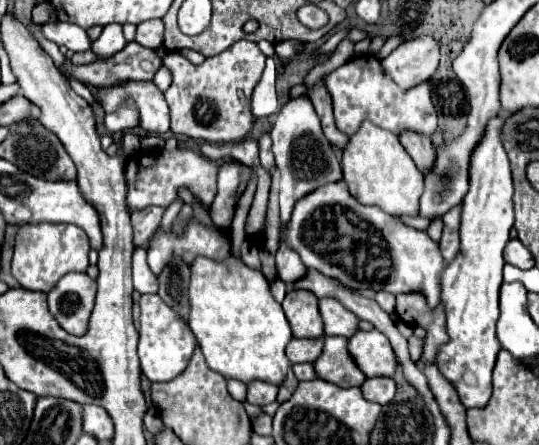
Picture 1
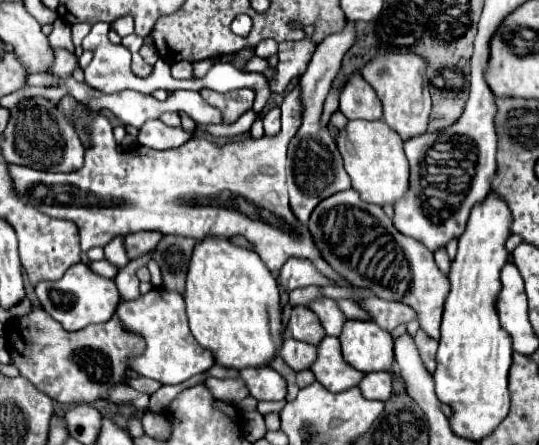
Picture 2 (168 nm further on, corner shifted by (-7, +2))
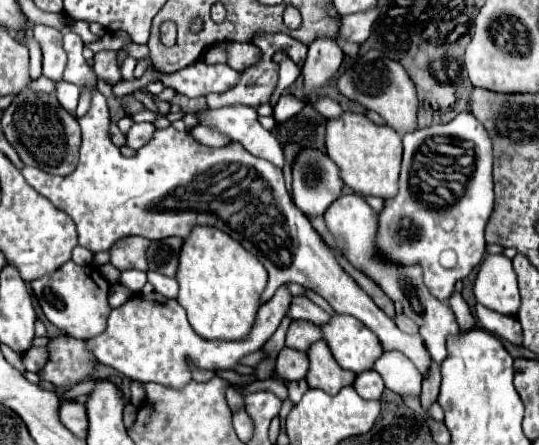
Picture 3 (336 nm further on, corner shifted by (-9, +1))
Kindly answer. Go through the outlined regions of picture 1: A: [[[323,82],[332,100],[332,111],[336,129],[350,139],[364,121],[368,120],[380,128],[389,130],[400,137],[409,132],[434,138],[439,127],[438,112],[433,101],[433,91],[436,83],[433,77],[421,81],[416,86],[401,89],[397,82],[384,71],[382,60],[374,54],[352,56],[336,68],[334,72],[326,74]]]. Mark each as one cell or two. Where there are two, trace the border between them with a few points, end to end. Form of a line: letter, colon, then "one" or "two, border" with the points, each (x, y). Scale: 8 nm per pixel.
A: one

